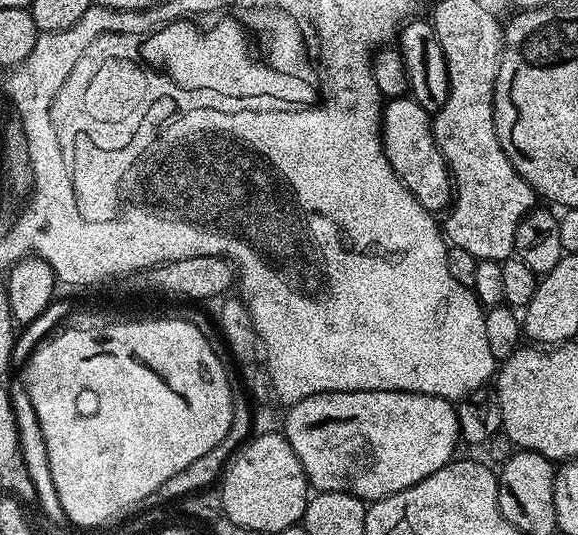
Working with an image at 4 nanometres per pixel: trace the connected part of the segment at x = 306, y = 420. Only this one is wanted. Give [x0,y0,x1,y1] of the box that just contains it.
[285,390,461,500]

